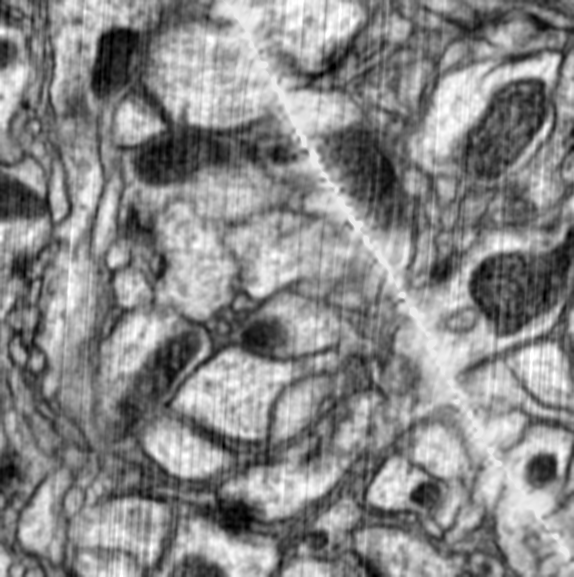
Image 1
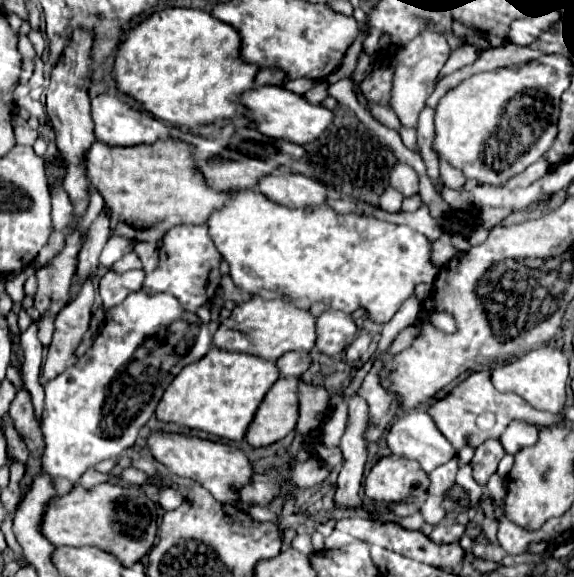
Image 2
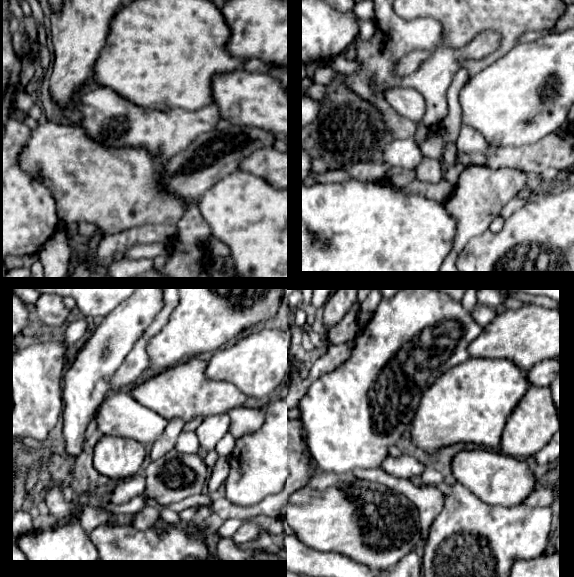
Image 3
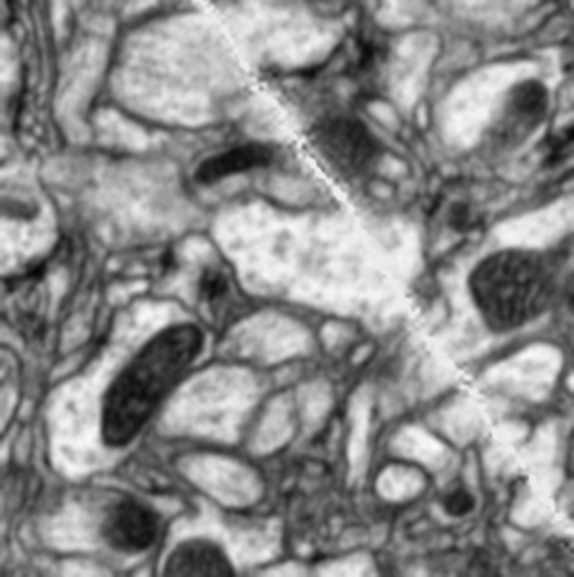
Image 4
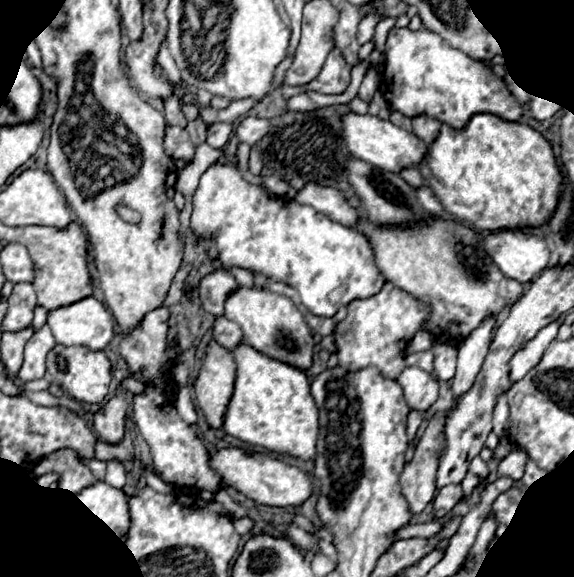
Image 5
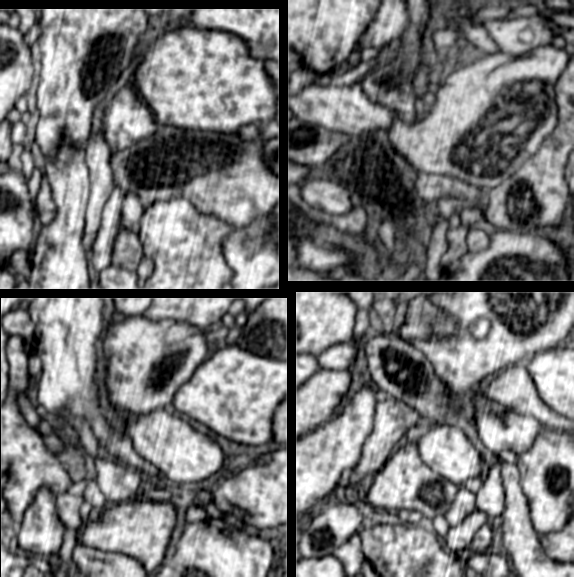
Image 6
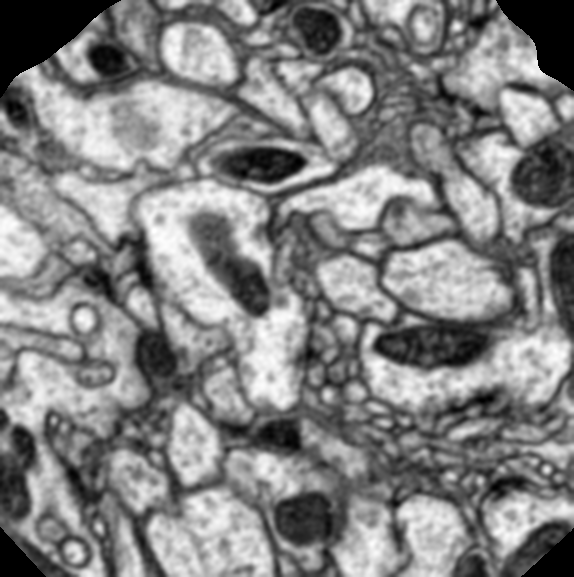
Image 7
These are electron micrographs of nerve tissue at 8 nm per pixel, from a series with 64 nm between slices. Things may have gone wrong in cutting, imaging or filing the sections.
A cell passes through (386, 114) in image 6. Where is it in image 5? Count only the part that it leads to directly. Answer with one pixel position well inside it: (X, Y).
(381, 144)

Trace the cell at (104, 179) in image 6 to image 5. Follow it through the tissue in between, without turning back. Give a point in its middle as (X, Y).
(471, 351)

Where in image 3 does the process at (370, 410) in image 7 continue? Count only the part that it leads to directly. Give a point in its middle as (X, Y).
(121, 270)

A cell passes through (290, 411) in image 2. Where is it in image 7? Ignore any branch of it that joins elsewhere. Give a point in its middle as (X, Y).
(408, 228)

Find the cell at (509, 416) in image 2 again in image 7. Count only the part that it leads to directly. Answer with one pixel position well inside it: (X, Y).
(260, 89)

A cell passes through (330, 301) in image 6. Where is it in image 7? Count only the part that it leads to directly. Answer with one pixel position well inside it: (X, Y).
(350, 282)

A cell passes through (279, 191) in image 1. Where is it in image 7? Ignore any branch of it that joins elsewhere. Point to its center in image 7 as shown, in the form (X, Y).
(369, 549)

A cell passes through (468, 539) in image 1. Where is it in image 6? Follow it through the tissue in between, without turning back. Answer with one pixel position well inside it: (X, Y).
(481, 541)

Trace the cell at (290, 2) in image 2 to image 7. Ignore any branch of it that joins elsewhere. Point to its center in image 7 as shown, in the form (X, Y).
(142, 486)

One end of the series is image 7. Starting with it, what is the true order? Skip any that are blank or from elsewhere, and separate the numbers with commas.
7, 3, 4, 2, 5, 1, 6

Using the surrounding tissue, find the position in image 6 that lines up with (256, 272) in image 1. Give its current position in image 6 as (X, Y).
(243, 274)

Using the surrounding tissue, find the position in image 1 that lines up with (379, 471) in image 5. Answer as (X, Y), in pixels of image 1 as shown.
(105, 380)

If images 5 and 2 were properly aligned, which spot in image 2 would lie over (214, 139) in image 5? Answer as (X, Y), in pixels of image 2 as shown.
(436, 216)

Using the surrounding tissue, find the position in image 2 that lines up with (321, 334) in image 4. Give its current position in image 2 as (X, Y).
(316, 327)

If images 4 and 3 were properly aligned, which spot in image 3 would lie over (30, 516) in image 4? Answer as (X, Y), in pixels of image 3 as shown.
(296, 510)

